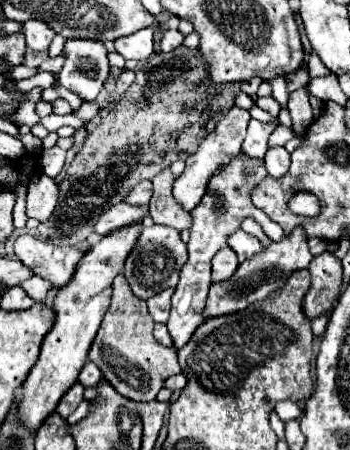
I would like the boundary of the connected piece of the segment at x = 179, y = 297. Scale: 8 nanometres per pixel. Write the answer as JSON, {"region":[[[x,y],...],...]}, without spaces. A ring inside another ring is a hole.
{"region":[[[239,154],[229,162],[227,168],[223,168],[217,176],[211,178],[207,194],[203,196],[201,204],[197,206],[197,232],[191,232],[191,240],[187,244],[189,246],[189,260],[181,268],[181,280],[177,284],[177,290],[175,290],[173,306],[171,306],[171,318],[167,322],[175,350],[181,350],[187,344],[187,340],[191,340],[195,328],[199,328],[199,324],[203,324],[203,306],[205,306],[209,278],[211,278],[211,258],[223,246],[227,246],[227,236],[231,232],[235,232],[247,216],[251,216],[261,224],[261,228],[269,240],[279,242],[283,238],[281,226],[275,224],[269,216],[265,216],[265,212],[257,210],[251,202],[253,188],[265,176],[267,176],[267,170],[259,160],[251,160],[245,154]]]}

